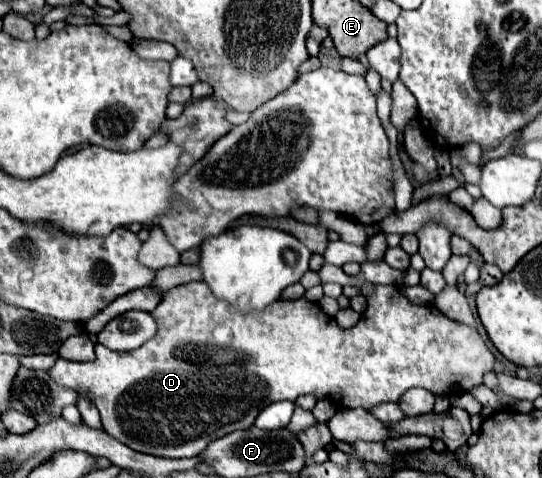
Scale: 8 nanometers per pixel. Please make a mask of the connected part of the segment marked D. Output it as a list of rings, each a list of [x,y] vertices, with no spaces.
[[[193,281],[187,285],[179,285],[167,293],[163,293],[159,305],[151,311],[151,315],[155,317],[159,331],[153,339],[149,339],[145,345],[141,345],[135,351],[111,351],[103,345],[97,347],[97,359],[93,363],[73,363],[67,359],[57,359],[57,363],[47,371],[51,379],[55,379],[55,383],[77,391],[79,395],[83,395],[85,399],[93,401],[95,407],[101,413],[101,423],[103,429],[115,437],[117,441],[121,441],[123,445],[139,451],[139,453],[147,453],[147,455],[157,455],[157,457],[171,457],[171,459],[181,459],[181,457],[197,457],[211,441],[233,433],[237,429],[249,429],[255,421],[255,417],[271,403],[275,401],[295,401],[299,395],[315,395],[317,399],[331,399],[333,403],[337,403],[339,407],[363,407],[363,409],[371,409],[375,405],[387,403],[387,401],[399,401],[399,397],[411,389],[411,387],[423,387],[427,391],[431,391],[433,395],[447,395],[451,391],[459,391],[465,393],[477,385],[483,383],[483,375],[493,371],[493,363],[495,357],[491,355],[491,351],[487,349],[487,345],[483,343],[483,339],[479,337],[479,333],[459,321],[453,321],[449,317],[445,317],[435,305],[415,305],[409,299],[403,297],[401,289],[393,287],[393,285],[377,285],[375,287],[375,295],[367,297],[367,309],[361,315],[359,323],[351,329],[341,329],[337,325],[335,319],[330,319],[317,303],[307,301],[305,297],[301,299],[291,299],[291,301],[275,301],[271,303],[267,309],[263,311],[255,311],[255,313],[235,313],[225,301],[215,299],[215,295],[209,291],[209,287],[203,281]]]

